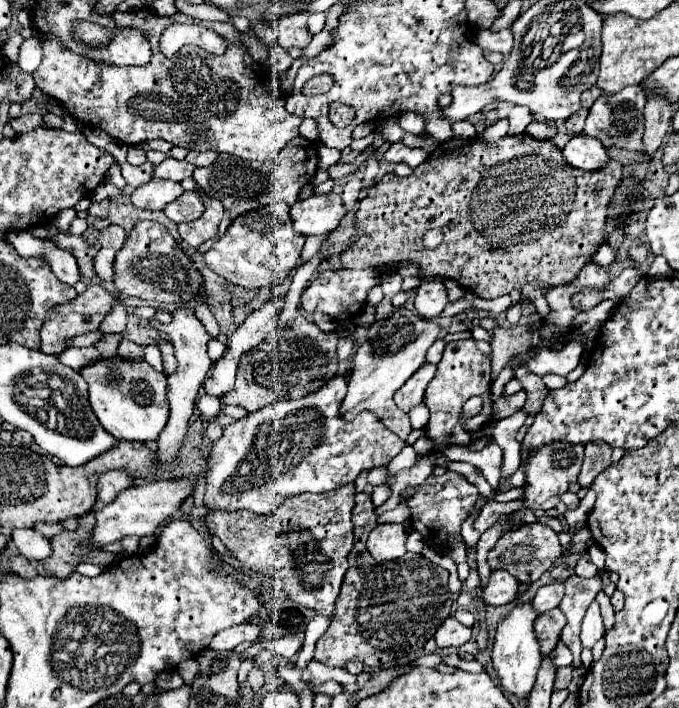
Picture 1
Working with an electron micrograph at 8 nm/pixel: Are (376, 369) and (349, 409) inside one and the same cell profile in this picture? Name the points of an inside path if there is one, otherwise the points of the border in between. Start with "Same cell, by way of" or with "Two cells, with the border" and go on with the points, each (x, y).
Same cell, by way of (360, 387)

